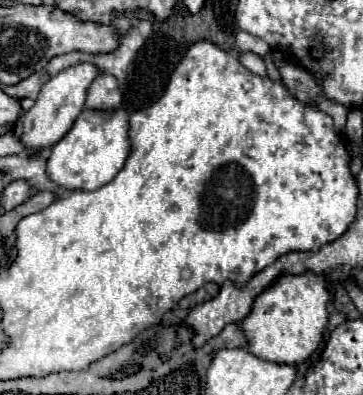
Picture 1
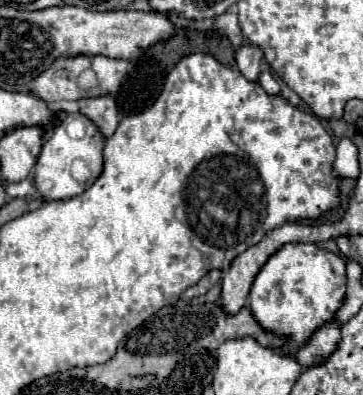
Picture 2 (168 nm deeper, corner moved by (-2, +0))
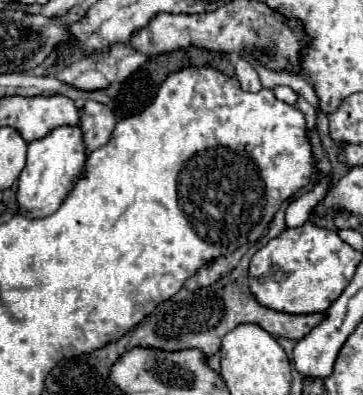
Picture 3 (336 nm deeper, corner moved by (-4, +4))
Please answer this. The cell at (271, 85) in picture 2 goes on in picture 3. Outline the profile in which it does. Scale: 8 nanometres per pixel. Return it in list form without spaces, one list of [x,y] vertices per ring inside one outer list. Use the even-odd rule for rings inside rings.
[[[275,86],[275,88],[273,88],[273,94],[275,94],[279,100],[287,102],[287,104],[295,104],[295,100],[297,100],[297,94],[295,94],[291,88],[287,88],[287,86]]]

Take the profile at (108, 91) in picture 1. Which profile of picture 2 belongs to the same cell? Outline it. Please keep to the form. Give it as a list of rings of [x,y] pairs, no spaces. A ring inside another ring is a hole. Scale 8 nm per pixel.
[[[111,96],[81,98],[79,108],[81,108],[81,114],[85,114],[99,128],[103,138],[109,138],[115,132],[119,118],[117,118],[117,104]]]

